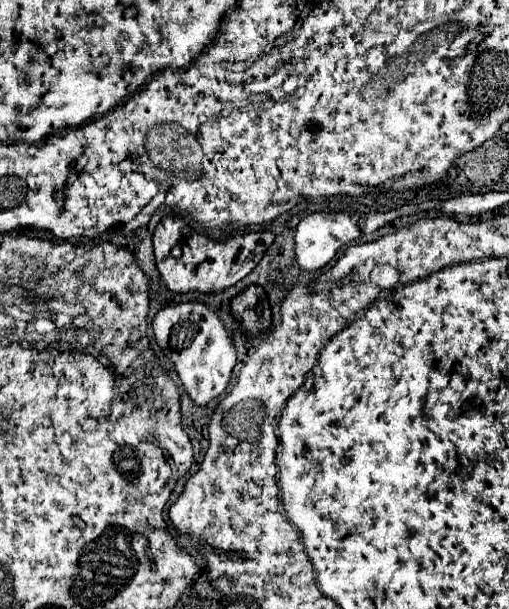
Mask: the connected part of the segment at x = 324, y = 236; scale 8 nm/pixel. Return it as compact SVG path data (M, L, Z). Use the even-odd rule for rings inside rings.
M342 210L342 212L314 212L306 218L300 220L298 224L298 230L296 230L296 262L302 270L320 270L322 266L326 266L334 256L336 252L350 244L352 240L360 238L360 214L358 212L348 212L348 210Z

